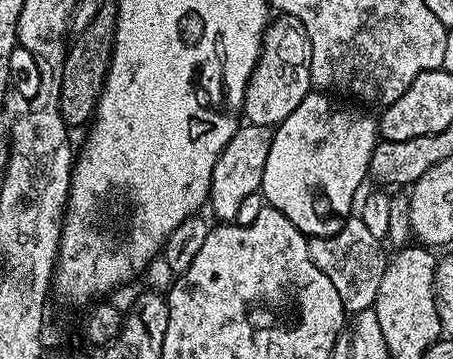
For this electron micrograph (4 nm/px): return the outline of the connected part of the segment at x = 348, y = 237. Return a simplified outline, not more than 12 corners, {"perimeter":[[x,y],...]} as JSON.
{"perimeter":[[358,216],[310,239],[312,262],[346,313],[374,305],[382,241]]}

